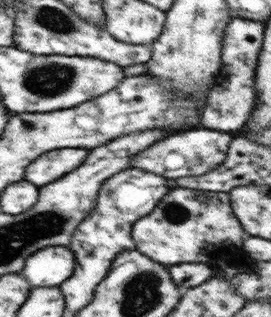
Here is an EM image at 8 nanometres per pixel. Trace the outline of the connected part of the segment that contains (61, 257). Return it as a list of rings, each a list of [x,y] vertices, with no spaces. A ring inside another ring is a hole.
[[[56,245],[29,255],[19,274],[26,278],[32,288],[59,287],[76,269],[72,250],[68,246]]]

